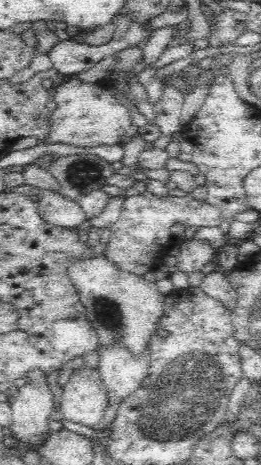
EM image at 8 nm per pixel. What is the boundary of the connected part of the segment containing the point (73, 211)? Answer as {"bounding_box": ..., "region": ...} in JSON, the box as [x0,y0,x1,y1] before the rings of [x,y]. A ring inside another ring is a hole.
{"bounding_box":[36,191,86,229],"region":[[[45,191],[39,195],[41,201],[36,204],[39,216],[55,229],[77,229],[86,220],[82,207],[55,192]]]}

